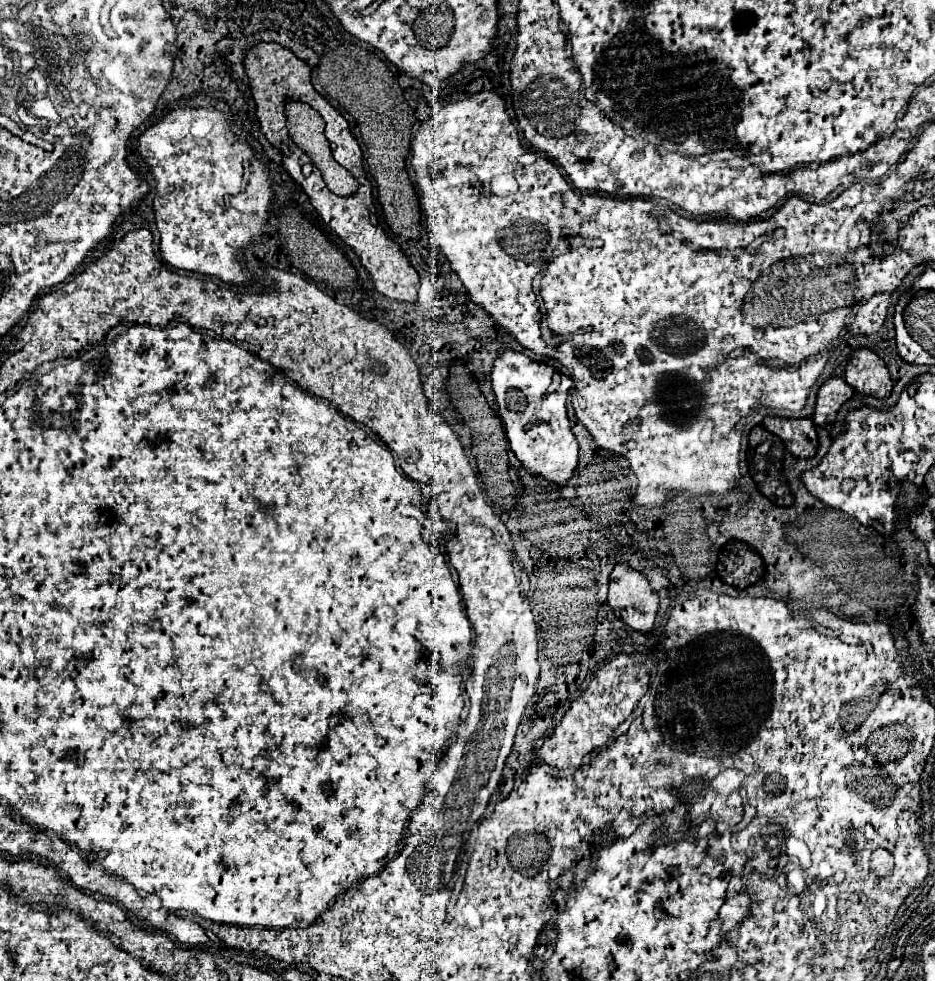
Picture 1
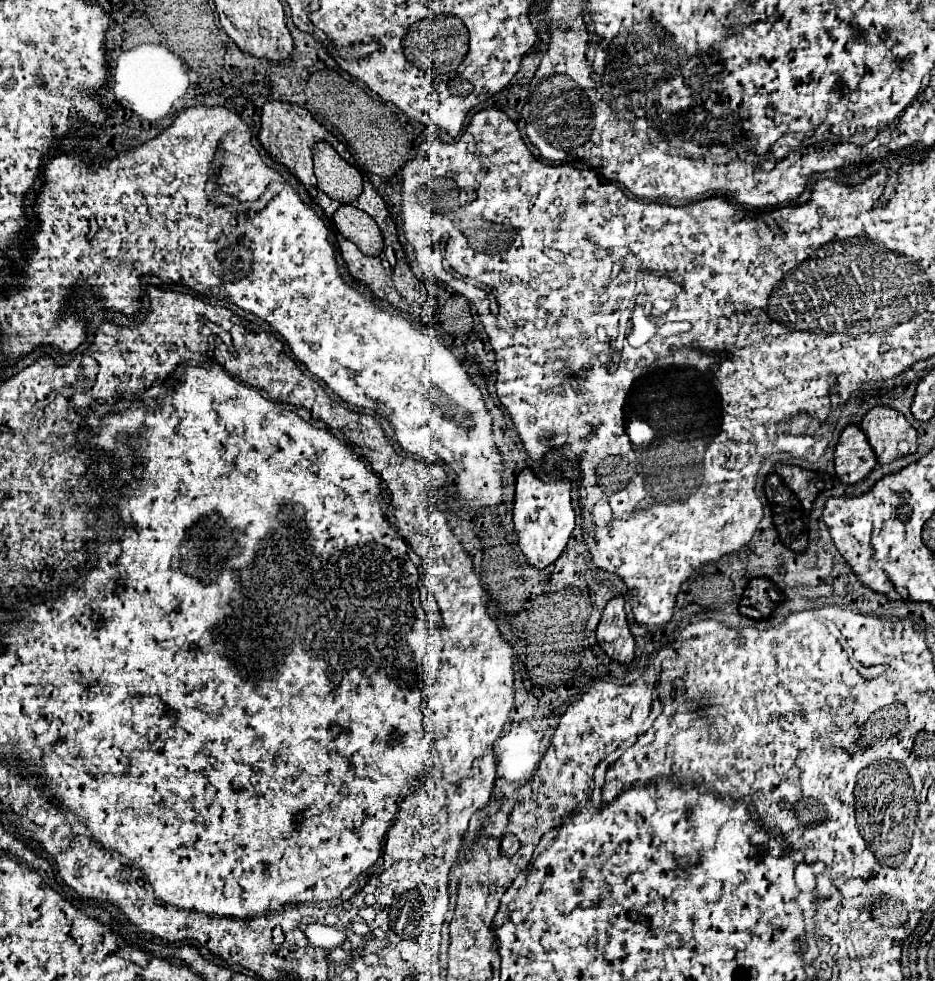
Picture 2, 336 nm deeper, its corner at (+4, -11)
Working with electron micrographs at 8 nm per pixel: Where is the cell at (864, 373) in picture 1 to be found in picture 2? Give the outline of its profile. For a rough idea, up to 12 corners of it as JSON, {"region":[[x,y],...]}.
{"region":[[879,404],[861,420],[881,464],[917,450],[915,428]]}

